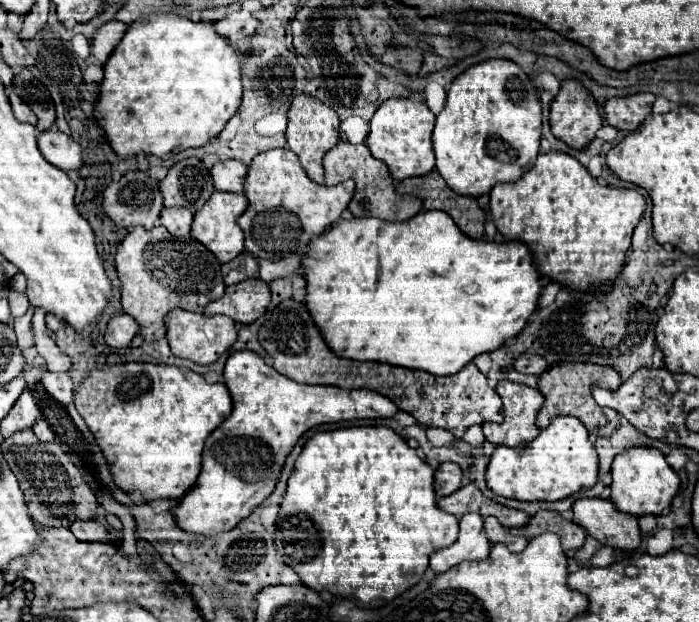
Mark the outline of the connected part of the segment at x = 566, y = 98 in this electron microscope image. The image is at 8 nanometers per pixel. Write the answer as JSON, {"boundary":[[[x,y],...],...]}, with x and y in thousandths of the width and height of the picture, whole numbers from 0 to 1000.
{"boundary":[[[813,125],[787,170],[790,215],[818,238],[835,238],[861,203],[850,154],[830,129]]]}

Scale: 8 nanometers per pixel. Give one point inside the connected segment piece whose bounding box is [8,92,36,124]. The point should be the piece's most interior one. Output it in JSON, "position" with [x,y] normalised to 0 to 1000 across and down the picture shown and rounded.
{"position":[30,178]}

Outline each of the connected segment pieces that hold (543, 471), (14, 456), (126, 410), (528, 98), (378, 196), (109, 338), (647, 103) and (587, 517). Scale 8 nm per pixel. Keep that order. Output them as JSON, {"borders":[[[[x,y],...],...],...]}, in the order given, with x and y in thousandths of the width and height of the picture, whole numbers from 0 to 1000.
{"borders":[[[[795,669],[787,685],[773,691],[770,704],[753,717],[710,717],[695,775],[710,797],[738,804],[804,804],[827,794],[833,785],[847,785],[856,765],[856,730],[841,704],[841,691],[821,669]]],[[[46,691],[20,698],[3,711],[6,736],[23,762],[29,785],[40,801],[46,833],[60,846],[103,846],[109,836],[134,836],[140,823],[140,804],[126,775],[120,775],[117,756],[100,740],[80,711],[57,711]]],[[[175,585],[157,595],[134,595],[117,614],[106,650],[146,720],[163,775],[180,791],[200,791],[209,807],[226,801],[258,801],[280,775],[295,704],[329,669],[332,637],[320,614],[298,617],[289,601],[260,598],[237,585]]],[[[692,96],[672,109],[667,109],[658,122],[649,125],[638,170],[624,186],[624,203],[618,215],[621,248],[624,248],[624,273],[638,289],[638,296],[664,312],[664,315],[690,315],[704,305],[712,293],[735,293],[753,273],[758,257],[764,260],[773,241],[775,219],[775,170],[767,151],[767,141],[755,119],[732,100],[732,96]]],[[[486,225],[478,238],[472,238],[464,251],[464,273],[466,273],[466,299],[481,299],[498,286],[509,293],[506,322],[498,328],[498,338],[509,350],[521,347],[538,347],[558,357],[575,357],[589,347],[595,347],[604,338],[604,322],[595,315],[572,315],[564,305],[564,286],[555,273],[555,267],[535,254],[526,235],[521,232],[501,232],[495,225]]],[[[172,505],[155,518],[149,547],[160,559],[183,559],[189,543],[197,537],[197,531],[200,531],[200,524],[189,508]]],[[[930,148],[873,158],[864,167],[864,193],[884,209],[910,209],[933,180],[936,158]]],[[[830,801],[821,807],[821,839],[835,846],[864,878],[884,884],[907,884],[918,871],[913,833],[881,820],[873,804],[864,801]]]]}

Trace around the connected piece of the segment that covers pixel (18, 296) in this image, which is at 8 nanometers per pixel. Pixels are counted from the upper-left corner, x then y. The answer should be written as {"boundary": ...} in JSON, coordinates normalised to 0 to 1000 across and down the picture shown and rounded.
{"boundary":[[[17,466],[14,469],[14,498],[17,498],[20,511],[37,505],[37,498],[40,498],[40,479],[37,479],[37,473]]]}

